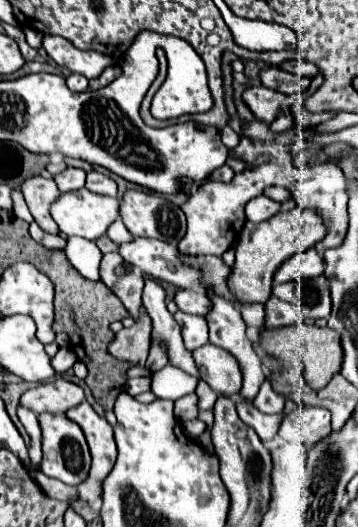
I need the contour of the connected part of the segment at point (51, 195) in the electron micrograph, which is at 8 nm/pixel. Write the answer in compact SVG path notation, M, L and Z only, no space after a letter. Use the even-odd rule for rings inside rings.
M36 175L36 177L30 177L28 181L24 181L20 191L24 193L28 209L34 217L34 221L40 225L40 229L44 229L50 235L58 235L60 229L50 215L50 205L60 197L56 183L52 179L44 179L44 177Z

